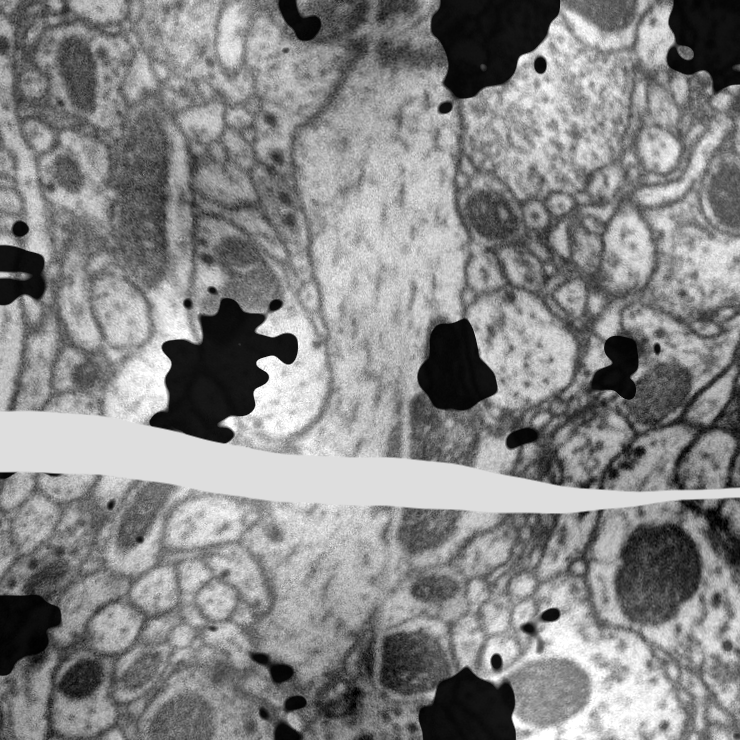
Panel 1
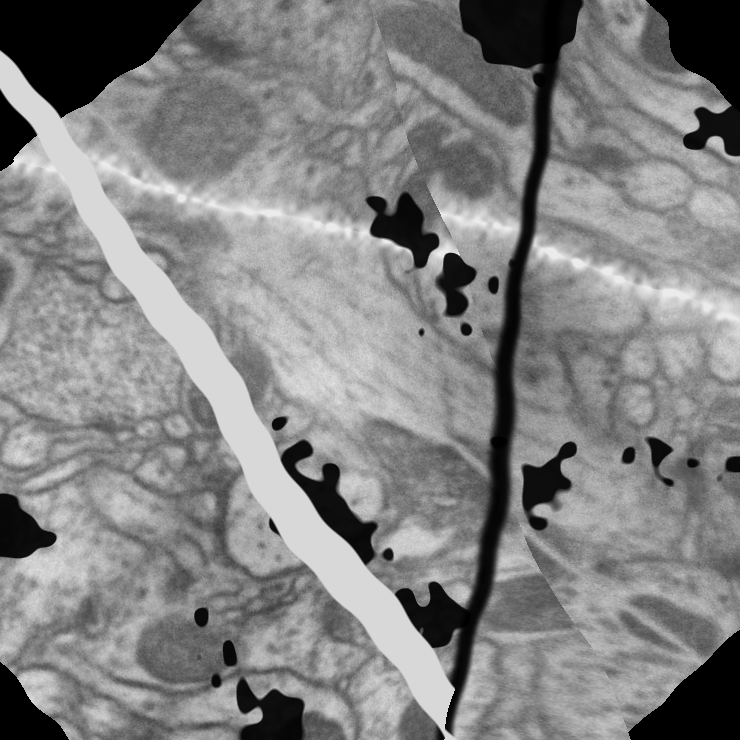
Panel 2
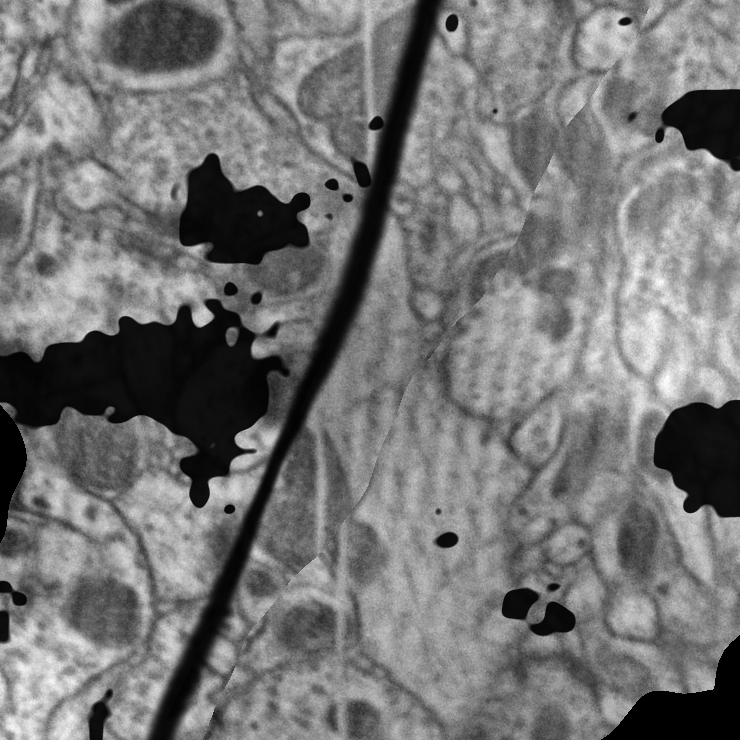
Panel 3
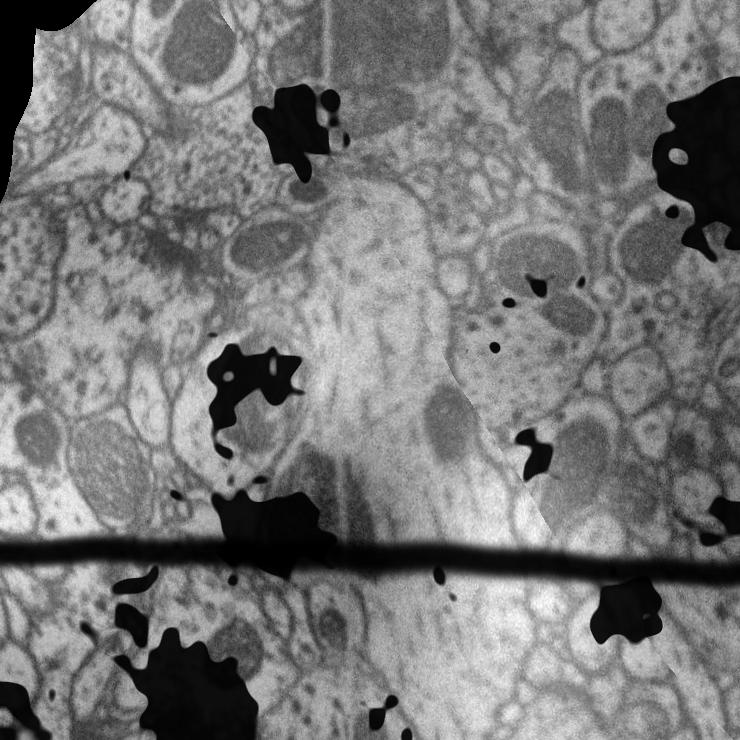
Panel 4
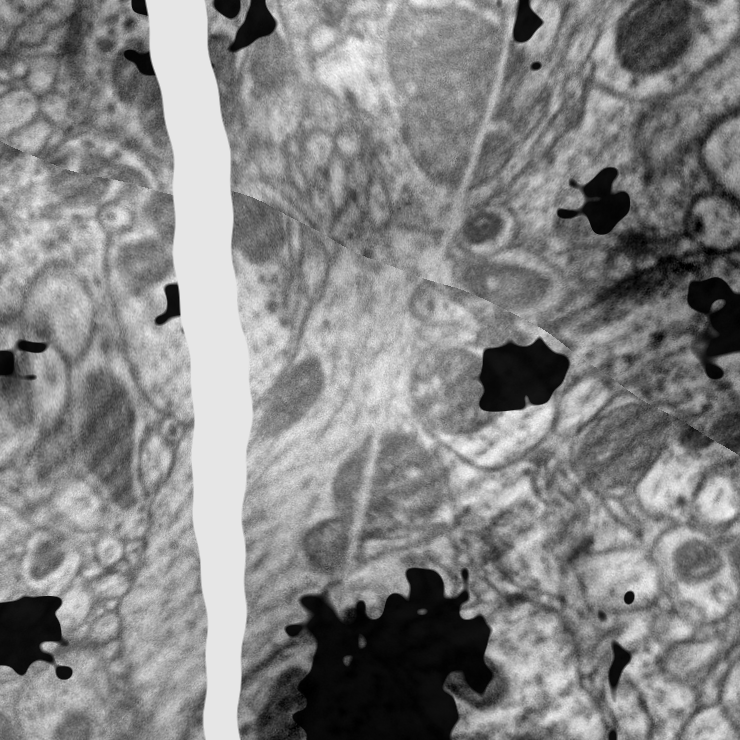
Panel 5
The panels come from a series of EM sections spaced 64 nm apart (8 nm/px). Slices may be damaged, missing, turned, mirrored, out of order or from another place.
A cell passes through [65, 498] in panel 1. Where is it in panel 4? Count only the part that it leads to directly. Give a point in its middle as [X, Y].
[701, 495]

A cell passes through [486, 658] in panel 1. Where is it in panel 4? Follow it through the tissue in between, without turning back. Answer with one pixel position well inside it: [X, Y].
[280, 616]

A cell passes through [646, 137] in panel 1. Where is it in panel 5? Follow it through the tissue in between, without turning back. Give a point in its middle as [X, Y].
[717, 224]

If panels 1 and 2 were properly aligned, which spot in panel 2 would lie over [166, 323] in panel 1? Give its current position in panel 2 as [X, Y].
[524, 154]

